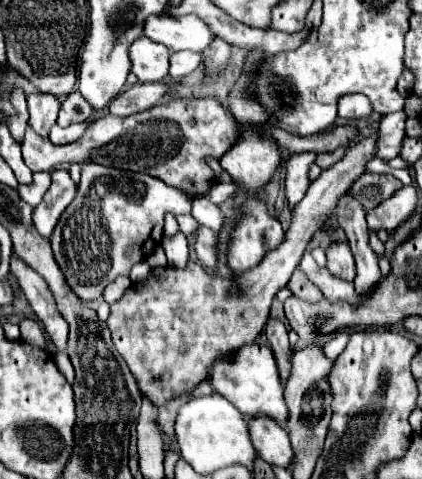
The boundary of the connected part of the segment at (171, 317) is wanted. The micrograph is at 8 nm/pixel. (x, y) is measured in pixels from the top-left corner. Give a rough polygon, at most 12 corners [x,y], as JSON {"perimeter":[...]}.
{"perimeter":[[374,156],[322,170],[282,246],[230,278],[150,270],[106,324],[154,406],[254,342],[316,230]]}

